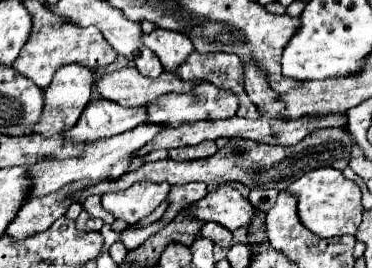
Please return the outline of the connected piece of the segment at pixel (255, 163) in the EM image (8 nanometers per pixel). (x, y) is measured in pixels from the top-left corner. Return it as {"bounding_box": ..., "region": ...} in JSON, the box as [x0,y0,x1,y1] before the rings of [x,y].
{"bounding_box":[79,129,351,203],"region":[[[319,129],[313,131],[311,135],[307,135],[303,141],[299,141],[293,147],[281,147],[281,145],[259,145],[253,143],[249,139],[229,139],[229,143],[219,149],[213,157],[207,159],[197,159],[197,161],[155,161],[155,163],[147,163],[143,165],[139,171],[127,173],[123,175],[119,181],[105,181],[105,183],[97,183],[85,191],[81,191],[79,195],[79,203],[83,203],[89,195],[103,195],[109,191],[119,191],[119,189],[127,189],[137,181],[167,181],[169,185],[185,185],[191,181],[203,181],[203,183],[215,183],[219,185],[221,181],[237,181],[247,185],[249,189],[261,187],[261,189],[287,189],[287,181],[295,181],[297,177],[301,177],[303,173],[317,169],[317,167],[333,167],[343,171],[349,163],[351,157],[351,139],[347,135],[347,131],[343,129]]]}

